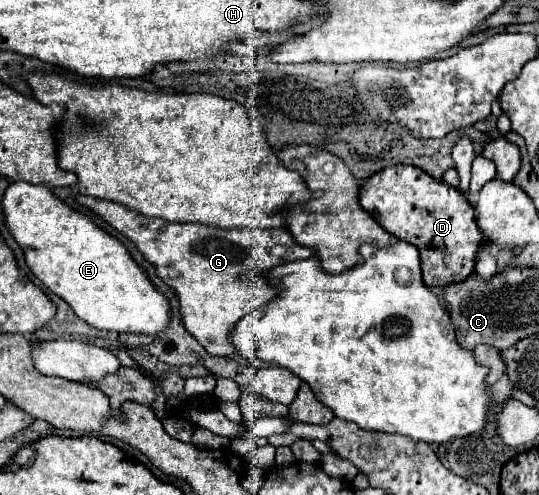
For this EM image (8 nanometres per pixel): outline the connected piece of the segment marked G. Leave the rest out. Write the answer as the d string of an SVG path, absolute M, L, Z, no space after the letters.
M74 192L74 200L88 206L92 212L102 216L112 228L130 238L140 254L154 264L156 274L166 282L180 300L180 314L184 328L214 356L230 356L234 348L228 340L228 332L234 328L236 320L252 312L254 308L266 304L276 290L266 278L240 280L240 274L252 268L270 270L284 262L304 260L314 256L306 246L292 240L290 232L284 228L212 228L204 224L190 222L168 222L162 218L140 216L138 212L126 208L118 202L108 202L92 196Z

